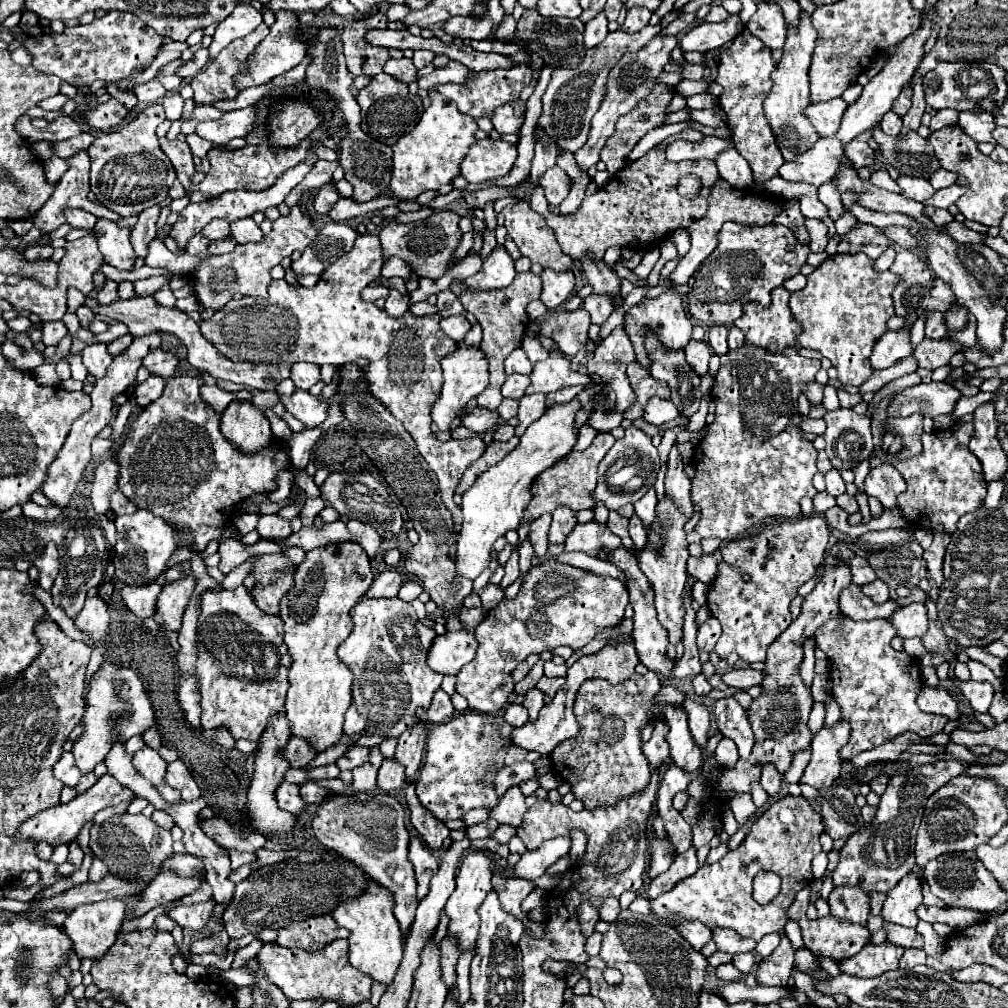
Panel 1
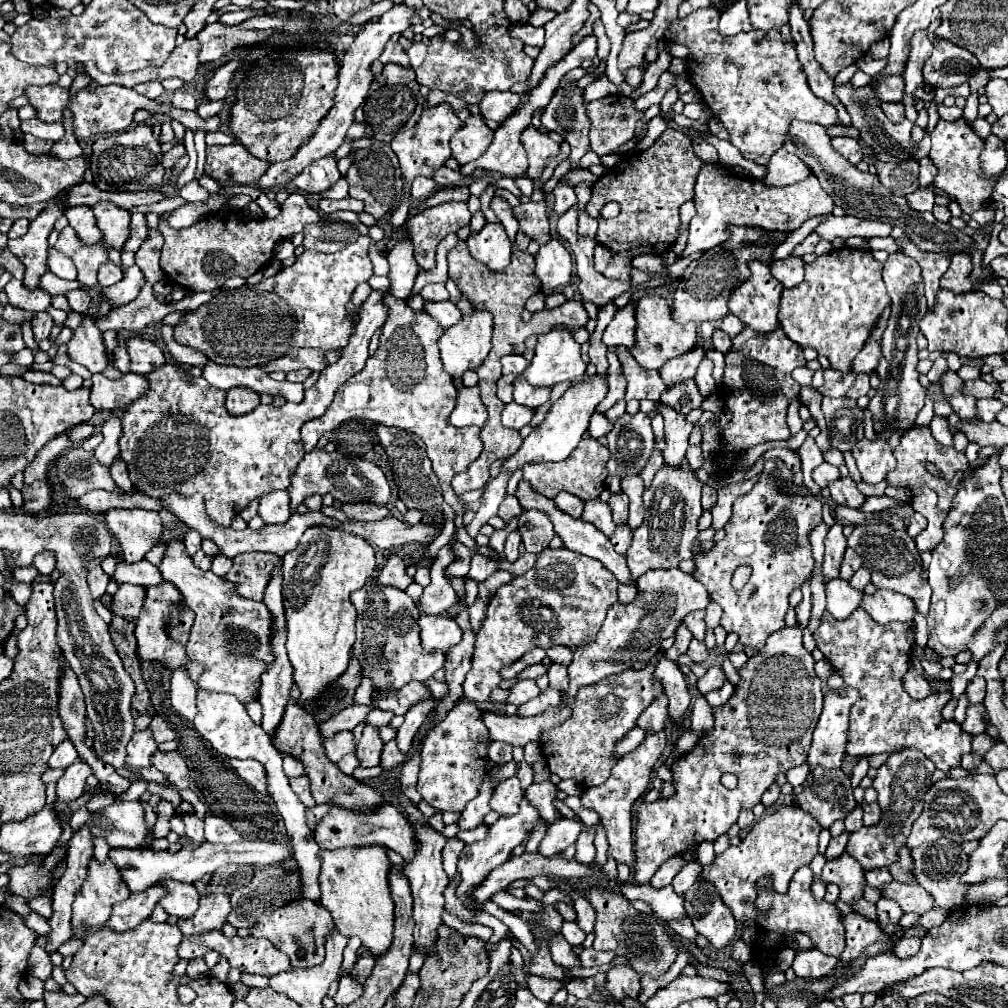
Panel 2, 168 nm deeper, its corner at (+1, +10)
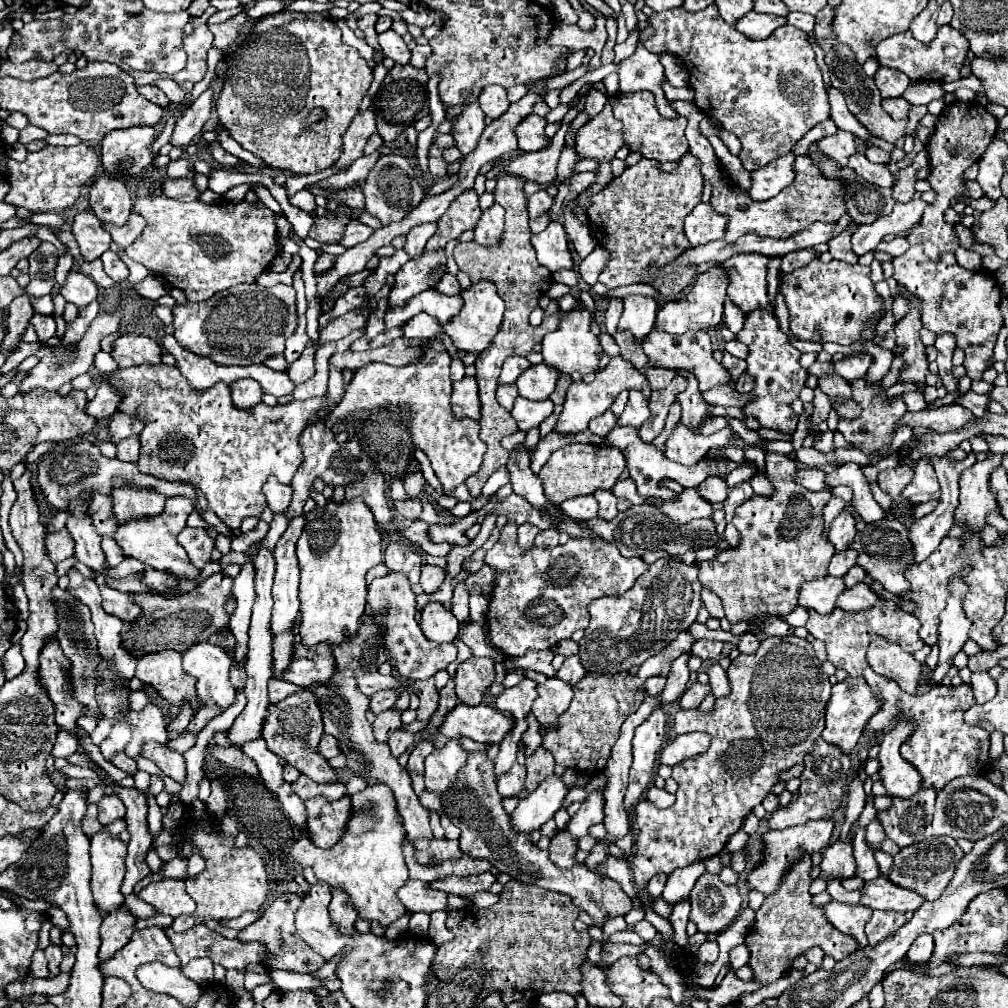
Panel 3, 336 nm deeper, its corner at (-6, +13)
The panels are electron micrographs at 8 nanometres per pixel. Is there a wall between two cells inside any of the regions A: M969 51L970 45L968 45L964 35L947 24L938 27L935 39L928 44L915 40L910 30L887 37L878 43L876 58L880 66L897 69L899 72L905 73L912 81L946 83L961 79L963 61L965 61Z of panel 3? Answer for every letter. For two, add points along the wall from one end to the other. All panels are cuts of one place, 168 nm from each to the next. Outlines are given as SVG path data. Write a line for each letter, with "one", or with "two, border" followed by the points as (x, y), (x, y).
A: one

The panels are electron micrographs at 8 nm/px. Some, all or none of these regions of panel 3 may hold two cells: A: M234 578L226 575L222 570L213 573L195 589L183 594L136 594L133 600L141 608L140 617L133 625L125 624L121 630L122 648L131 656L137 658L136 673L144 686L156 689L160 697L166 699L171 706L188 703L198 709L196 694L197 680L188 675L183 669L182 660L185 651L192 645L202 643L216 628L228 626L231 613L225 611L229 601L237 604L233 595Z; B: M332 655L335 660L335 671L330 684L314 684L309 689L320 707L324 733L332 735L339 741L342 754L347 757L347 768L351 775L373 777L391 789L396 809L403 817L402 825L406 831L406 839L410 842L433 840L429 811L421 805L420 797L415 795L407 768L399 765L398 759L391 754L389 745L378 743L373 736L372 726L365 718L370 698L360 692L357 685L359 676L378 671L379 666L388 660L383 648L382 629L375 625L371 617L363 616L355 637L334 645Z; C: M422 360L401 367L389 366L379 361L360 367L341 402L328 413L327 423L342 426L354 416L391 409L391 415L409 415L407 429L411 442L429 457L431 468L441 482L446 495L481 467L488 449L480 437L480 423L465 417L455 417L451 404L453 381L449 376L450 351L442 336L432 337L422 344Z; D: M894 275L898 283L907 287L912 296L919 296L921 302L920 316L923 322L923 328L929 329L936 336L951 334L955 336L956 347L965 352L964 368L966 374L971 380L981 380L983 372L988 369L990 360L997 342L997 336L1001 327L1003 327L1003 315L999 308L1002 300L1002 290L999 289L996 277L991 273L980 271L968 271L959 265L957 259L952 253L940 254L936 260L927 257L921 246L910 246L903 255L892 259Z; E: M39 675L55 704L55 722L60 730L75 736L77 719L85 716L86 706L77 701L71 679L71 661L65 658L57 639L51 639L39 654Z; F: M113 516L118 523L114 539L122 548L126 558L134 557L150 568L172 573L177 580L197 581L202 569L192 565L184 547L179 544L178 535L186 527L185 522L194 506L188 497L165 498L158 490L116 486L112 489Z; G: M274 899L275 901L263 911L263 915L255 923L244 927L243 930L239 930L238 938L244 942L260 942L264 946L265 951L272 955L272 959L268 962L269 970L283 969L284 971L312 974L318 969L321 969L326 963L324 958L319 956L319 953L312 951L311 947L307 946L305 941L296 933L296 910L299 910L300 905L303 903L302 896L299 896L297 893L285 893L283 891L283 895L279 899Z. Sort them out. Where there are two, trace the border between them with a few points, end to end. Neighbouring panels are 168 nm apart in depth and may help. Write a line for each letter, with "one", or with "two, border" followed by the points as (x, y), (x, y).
A: two, border (181, 653), (173, 648), (168, 648), (149, 652), (137, 658)
B: one
C: one
D: one
E: one
F: two, border (166, 498), (164, 507), (159, 514), (126, 520), (118, 524)
G: one

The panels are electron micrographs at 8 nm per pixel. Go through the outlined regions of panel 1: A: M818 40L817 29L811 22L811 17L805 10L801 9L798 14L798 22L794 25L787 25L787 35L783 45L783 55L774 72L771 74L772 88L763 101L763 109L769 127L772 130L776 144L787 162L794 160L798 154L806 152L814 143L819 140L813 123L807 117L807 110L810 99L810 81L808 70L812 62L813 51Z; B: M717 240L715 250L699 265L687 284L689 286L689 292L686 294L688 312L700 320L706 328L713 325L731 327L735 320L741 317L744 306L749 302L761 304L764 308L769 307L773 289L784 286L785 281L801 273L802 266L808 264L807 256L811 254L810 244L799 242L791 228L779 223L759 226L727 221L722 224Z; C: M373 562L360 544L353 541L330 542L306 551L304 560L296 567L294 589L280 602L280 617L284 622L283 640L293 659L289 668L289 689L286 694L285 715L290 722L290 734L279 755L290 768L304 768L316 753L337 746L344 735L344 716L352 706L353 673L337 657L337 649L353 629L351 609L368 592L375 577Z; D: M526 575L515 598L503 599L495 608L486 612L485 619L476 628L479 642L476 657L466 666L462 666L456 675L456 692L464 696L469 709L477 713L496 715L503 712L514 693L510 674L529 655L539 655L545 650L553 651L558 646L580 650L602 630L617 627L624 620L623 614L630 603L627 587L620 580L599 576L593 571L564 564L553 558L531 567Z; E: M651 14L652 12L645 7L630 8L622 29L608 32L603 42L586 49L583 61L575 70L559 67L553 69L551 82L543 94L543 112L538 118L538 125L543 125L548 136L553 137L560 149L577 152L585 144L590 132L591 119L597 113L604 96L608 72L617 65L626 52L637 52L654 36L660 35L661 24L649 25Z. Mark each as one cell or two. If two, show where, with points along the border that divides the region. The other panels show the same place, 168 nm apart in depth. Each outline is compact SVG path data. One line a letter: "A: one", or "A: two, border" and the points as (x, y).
A: one
B: one
C: two, border (292, 736), (302, 737), (315, 753)
D: one
E: two, border (648, 25), (644, 25), (633, 32), (621, 29)

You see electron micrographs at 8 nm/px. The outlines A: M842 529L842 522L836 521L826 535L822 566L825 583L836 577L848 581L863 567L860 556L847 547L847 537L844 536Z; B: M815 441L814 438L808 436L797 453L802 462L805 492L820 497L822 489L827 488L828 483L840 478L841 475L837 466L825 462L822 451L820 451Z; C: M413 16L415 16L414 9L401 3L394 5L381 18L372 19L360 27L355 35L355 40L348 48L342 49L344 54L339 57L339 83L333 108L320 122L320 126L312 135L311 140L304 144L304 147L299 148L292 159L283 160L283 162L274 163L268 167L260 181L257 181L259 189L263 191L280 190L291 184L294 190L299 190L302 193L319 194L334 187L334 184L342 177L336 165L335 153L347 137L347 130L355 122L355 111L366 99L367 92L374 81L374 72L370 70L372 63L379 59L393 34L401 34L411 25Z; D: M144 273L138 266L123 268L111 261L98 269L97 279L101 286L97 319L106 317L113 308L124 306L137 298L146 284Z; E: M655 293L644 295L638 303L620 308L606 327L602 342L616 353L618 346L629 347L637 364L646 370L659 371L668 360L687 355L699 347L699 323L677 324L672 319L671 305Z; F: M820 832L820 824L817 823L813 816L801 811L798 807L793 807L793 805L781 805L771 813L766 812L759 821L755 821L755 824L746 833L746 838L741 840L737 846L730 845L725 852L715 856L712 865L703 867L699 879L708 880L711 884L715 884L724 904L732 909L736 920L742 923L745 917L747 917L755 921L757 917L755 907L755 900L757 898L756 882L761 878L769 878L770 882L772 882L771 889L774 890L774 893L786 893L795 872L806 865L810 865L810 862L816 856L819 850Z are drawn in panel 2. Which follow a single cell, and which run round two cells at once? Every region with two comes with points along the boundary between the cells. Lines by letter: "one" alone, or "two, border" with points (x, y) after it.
A: two, border (847, 547), (839, 564), (839, 576)
B: two, border (824, 461), (811, 473), (812, 480), (821, 489)
C: two, border (334, 153), (328, 153), (312, 161), (291, 183)
D: two, border (123, 268), (122, 276), (117, 282), (102, 287)
E: two, border (635, 304), (636, 327), (634, 342), (630, 348)
F: one

